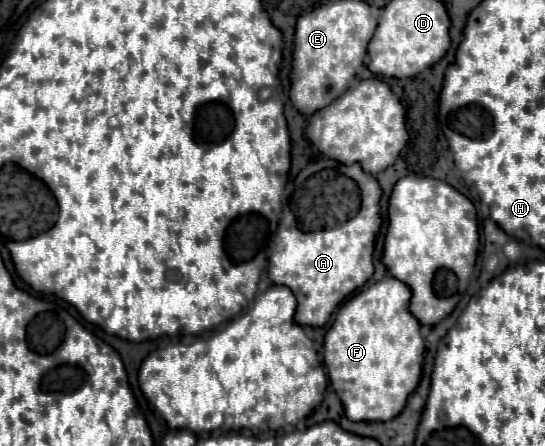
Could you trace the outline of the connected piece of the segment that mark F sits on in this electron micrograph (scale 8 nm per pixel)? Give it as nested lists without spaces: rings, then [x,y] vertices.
[[[386,276],[356,292],[340,310],[324,336],[324,364],[348,420],[386,422],[402,412],[422,372],[424,340],[418,320],[408,312],[410,288]]]

